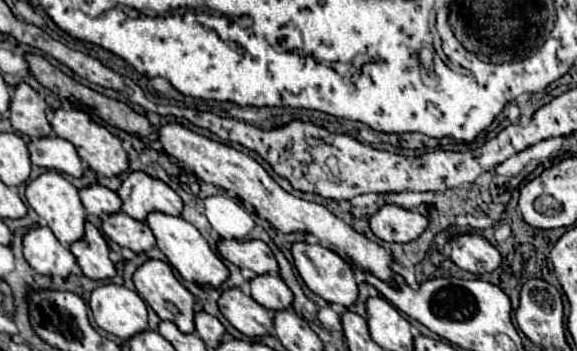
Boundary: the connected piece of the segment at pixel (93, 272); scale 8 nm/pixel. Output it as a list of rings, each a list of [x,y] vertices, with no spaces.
[[[86,223],[86,235],[72,243],[70,251],[78,259],[78,265],[86,277],[100,281],[116,275],[116,267],[110,261],[110,247],[104,235],[92,223]]]

